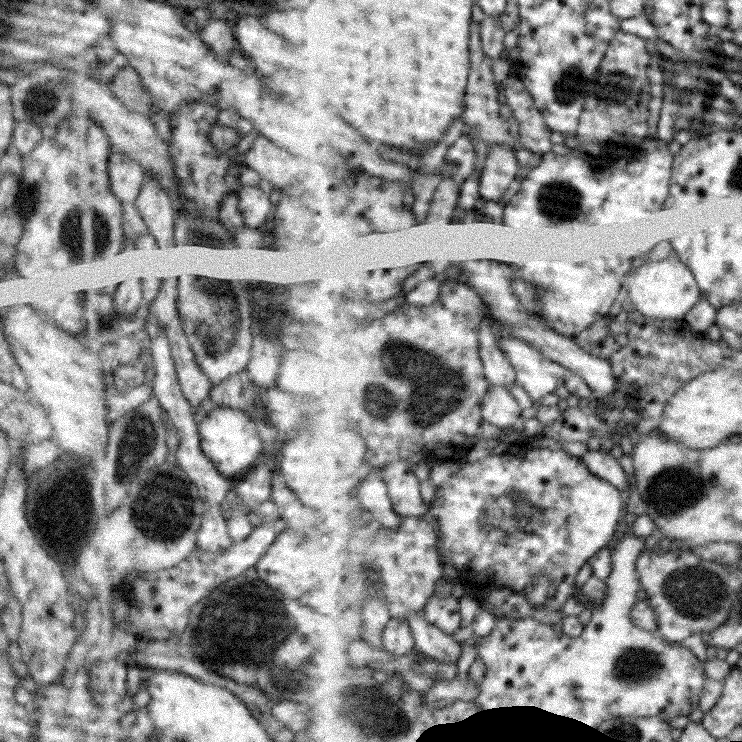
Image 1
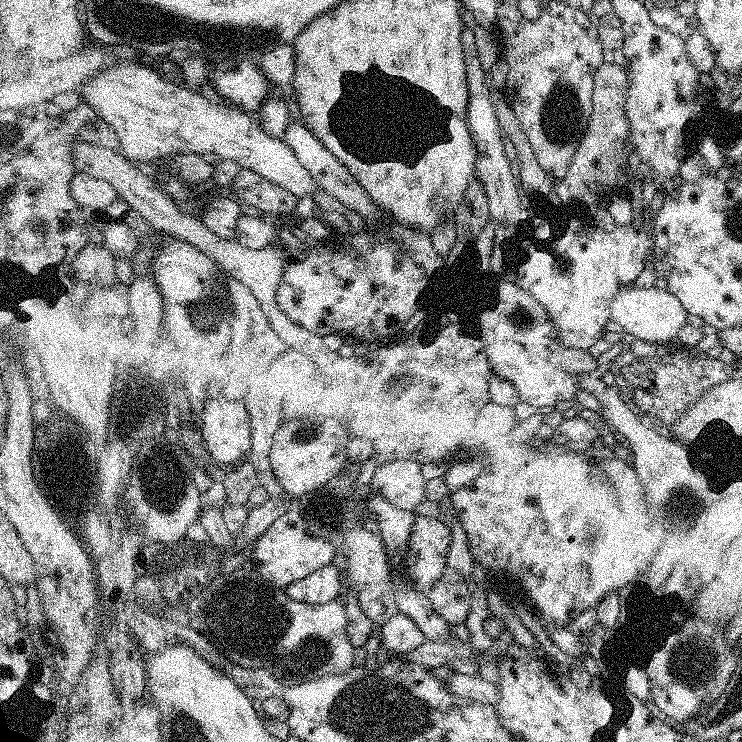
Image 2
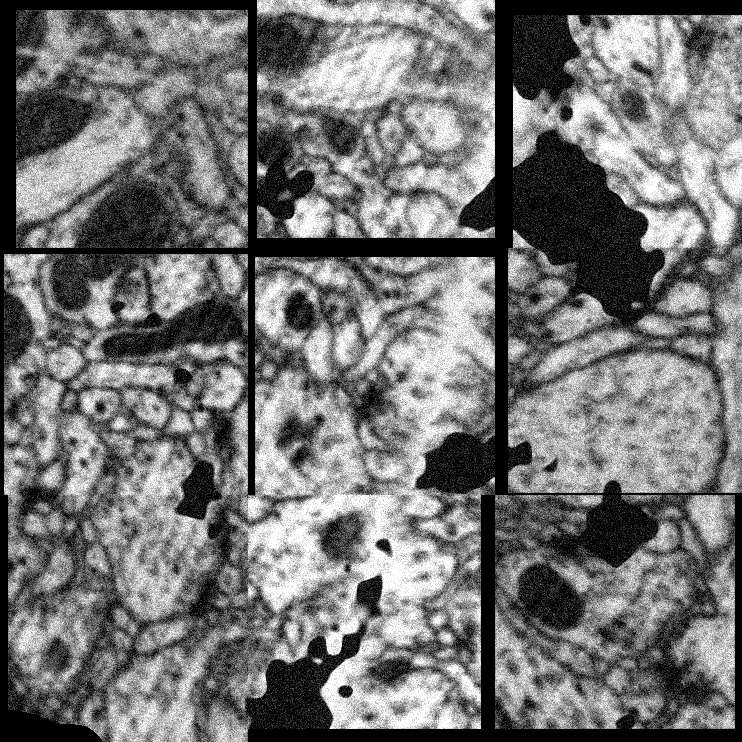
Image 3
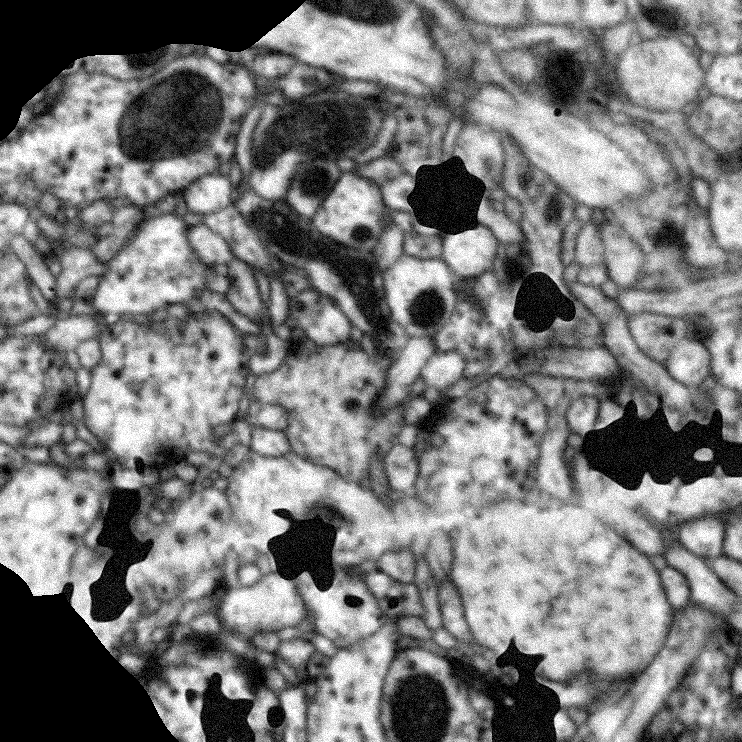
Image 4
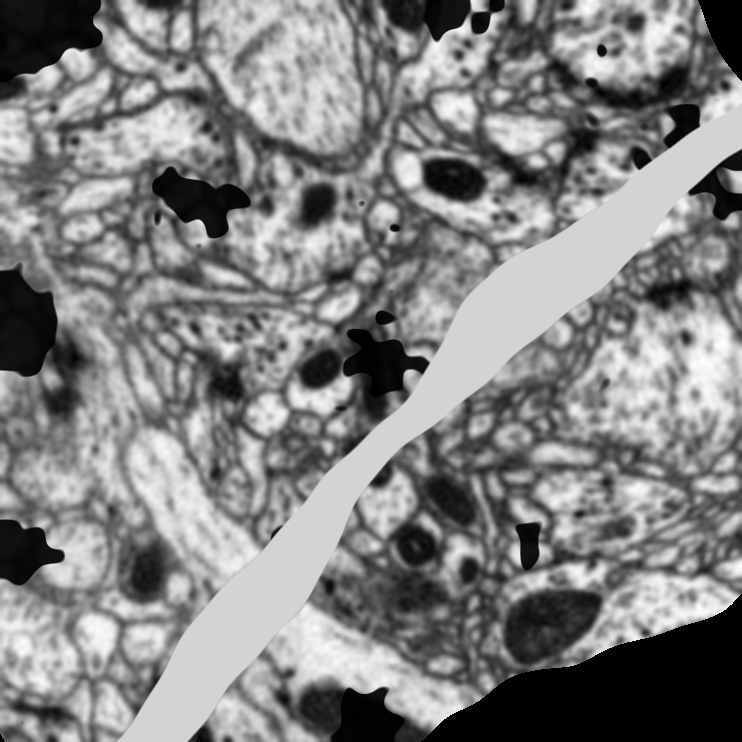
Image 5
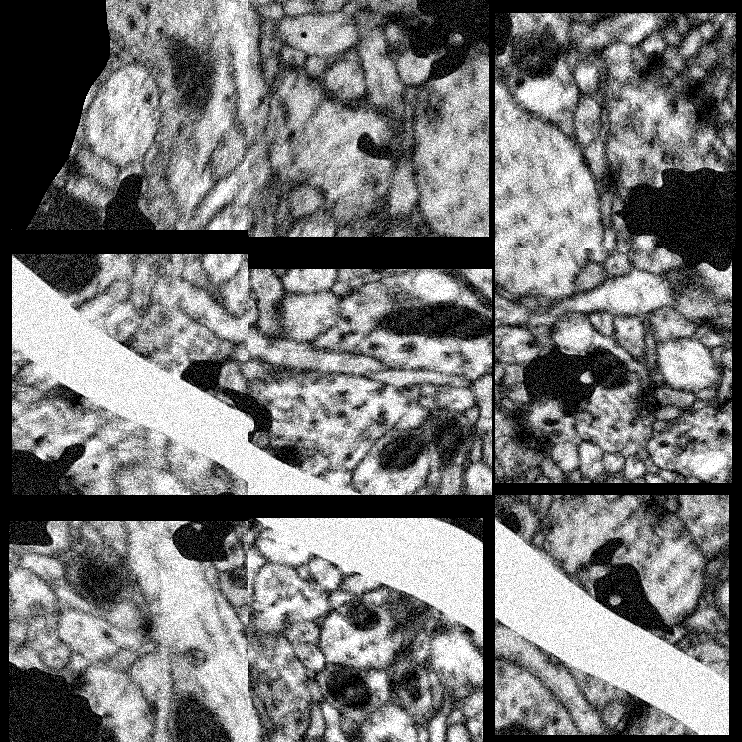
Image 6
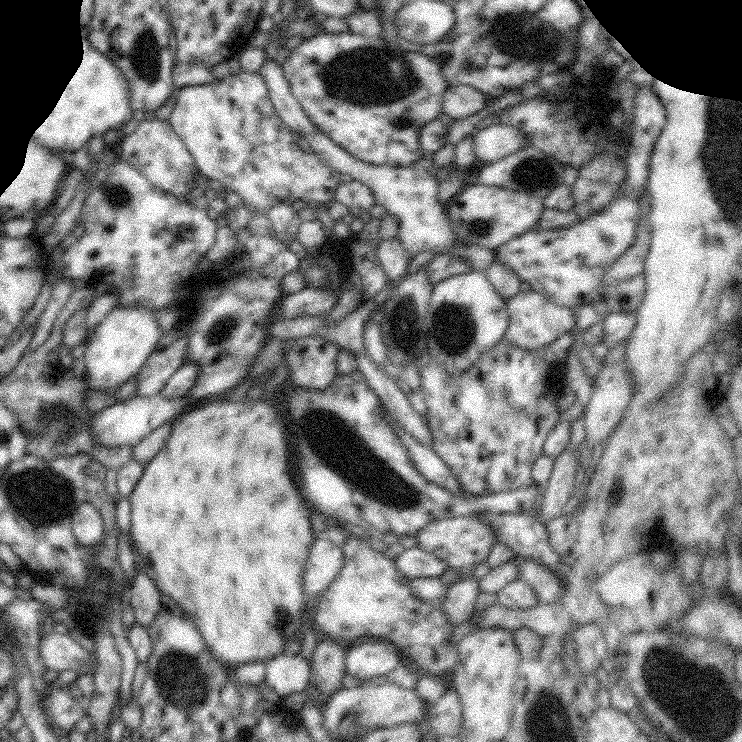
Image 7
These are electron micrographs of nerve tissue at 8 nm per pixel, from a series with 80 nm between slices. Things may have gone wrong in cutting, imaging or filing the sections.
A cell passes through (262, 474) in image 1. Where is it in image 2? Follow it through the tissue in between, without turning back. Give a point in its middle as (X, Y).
(239, 487)

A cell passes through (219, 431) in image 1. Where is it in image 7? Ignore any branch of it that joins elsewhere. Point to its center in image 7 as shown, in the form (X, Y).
(531, 318)

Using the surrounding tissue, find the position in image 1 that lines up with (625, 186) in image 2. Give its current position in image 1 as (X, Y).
(640, 137)

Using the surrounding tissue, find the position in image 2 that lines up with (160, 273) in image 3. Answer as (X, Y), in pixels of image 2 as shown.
(286, 569)

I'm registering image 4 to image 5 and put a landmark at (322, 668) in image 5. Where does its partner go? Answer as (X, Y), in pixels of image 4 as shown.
(402, 50)

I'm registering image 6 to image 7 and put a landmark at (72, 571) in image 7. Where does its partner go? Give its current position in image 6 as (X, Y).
(659, 128)

